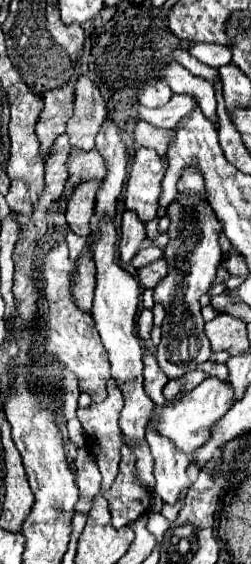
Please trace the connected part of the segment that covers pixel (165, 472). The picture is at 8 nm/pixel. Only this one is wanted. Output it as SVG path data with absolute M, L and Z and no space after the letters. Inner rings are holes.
M153 429L147 431L147 443L155 461L155 491L163 497L165 503L175 505L181 497L185 497L185 491L191 487L191 481L187 477L189 457L175 449L175 445L169 439L157 435Z

